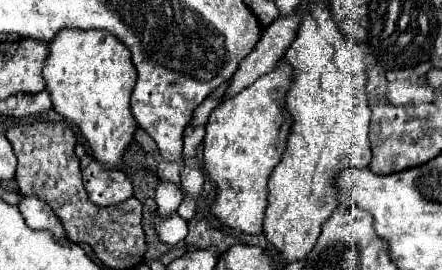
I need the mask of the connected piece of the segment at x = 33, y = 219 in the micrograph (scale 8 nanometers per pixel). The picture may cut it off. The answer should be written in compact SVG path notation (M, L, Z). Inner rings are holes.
M19 194L19 210L31 228L51 230L55 234L55 238L59 238L59 240L65 238L65 230L63 230L61 222L57 220L57 216L53 214L53 210L49 208L49 204L45 200Z

